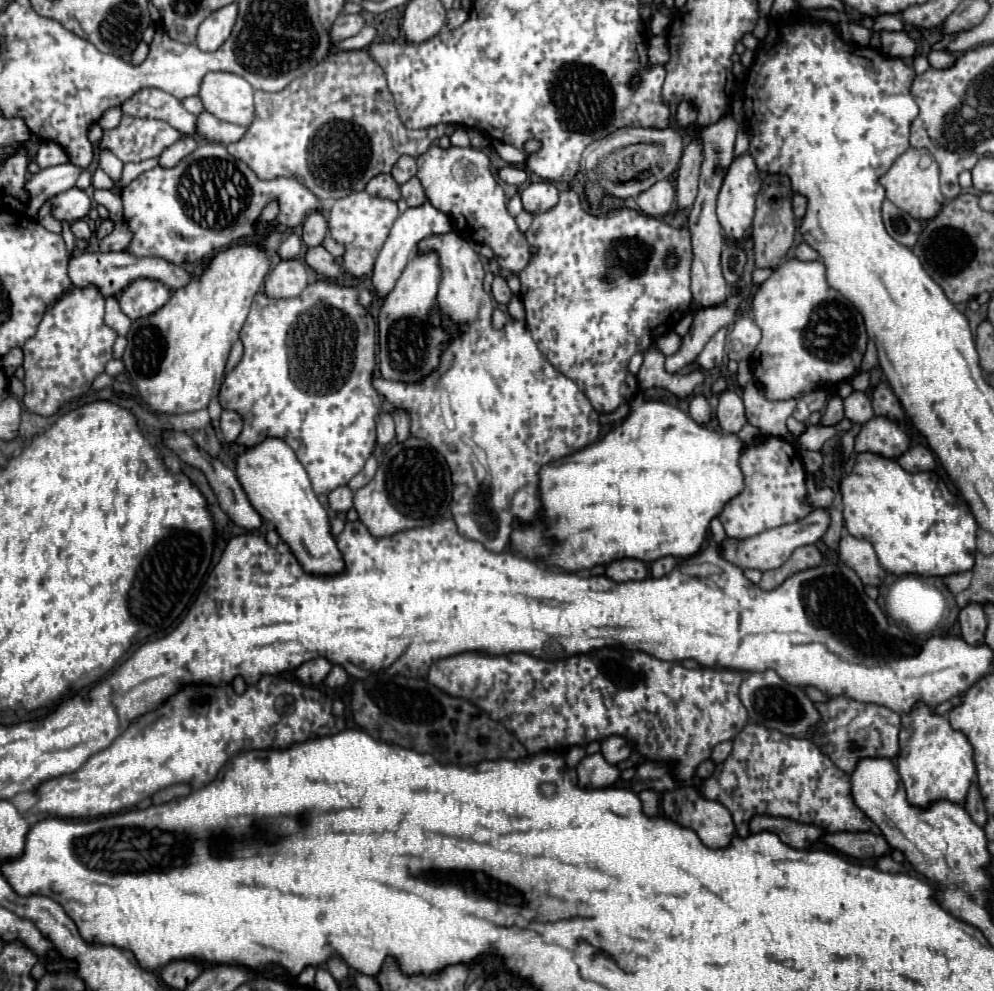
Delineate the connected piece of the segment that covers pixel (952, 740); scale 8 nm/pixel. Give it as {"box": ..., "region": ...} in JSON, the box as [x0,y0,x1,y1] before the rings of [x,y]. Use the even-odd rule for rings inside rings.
{"box":[898,701,976,807],"region":[[[916,701],[912,711],[902,713],[900,729],[900,753],[898,753],[898,773],[908,793],[908,801],[916,807],[928,805],[932,799],[948,799],[952,803],[962,803],[966,799],[970,781],[976,775],[972,747],[966,735],[952,729],[944,715],[938,715],[924,701]]]}

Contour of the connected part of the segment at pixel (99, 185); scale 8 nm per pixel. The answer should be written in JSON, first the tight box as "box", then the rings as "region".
{"box":[92,169,114,189],"region":[[[96,169],[92,175],[92,187],[94,189],[114,189],[114,181],[102,169]]]}

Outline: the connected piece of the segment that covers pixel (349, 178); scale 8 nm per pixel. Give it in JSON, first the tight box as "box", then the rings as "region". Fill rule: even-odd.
{"box":[226,49,438,199],"region":[[[366,49],[360,51],[336,51],[330,53],[322,63],[312,67],[308,73],[294,79],[286,89],[268,93],[254,91],[254,119],[248,125],[244,137],[236,143],[226,145],[230,155],[242,159],[260,179],[290,177],[304,183],[318,199],[342,199],[354,191],[362,191],[366,183],[378,173],[390,173],[394,163],[402,155],[420,157],[436,139],[438,127],[410,131],[402,125],[392,93],[386,85],[384,69],[374,63]],[[316,135],[316,167],[312,163],[312,141]]]}

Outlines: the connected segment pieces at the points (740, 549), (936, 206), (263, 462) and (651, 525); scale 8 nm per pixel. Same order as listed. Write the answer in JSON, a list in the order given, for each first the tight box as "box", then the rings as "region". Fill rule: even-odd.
[{"box":[722,509,830,571],"region":[[[814,509],[810,515],[806,515],[806,519],[800,519],[798,523],[788,523],[782,527],[774,527],[770,531],[762,531],[760,535],[754,535],[746,541],[726,539],[722,557],[742,569],[760,569],[760,571],[776,569],[792,555],[794,549],[804,545],[814,545],[816,541],[820,541],[828,531],[828,527],[830,527],[830,513],[826,509]]]},{"box":[880,149,944,221],"region":[[[908,149],[904,155],[900,155],[890,171],[882,175],[880,183],[886,189],[886,197],[902,211],[910,213],[918,221],[930,221],[938,215],[938,211],[944,205],[944,195],[940,191],[940,181],[938,181],[938,165],[934,157],[928,151],[922,149]]]},{"box":[236,437,344,575],"region":[[[268,437],[254,447],[248,447],[236,457],[236,477],[244,487],[252,507],[270,523],[276,525],[278,535],[290,545],[304,571],[314,575],[332,575],[344,569],[342,555],[330,535],[328,513],[312,491],[306,469],[284,439]]]},{"box":[512,401,744,571],"region":[[[632,401],[632,411],[626,417],[622,425],[612,429],[602,441],[586,447],[586,451],[578,451],[578,455],[570,455],[570,459],[560,459],[558,463],[550,463],[550,467],[542,467],[542,507],[544,507],[544,521],[538,523],[538,527],[514,527],[512,535],[512,549],[530,557],[530,559],[542,559],[546,565],[560,567],[564,571],[578,571],[578,569],[592,569],[594,565],[608,565],[616,559],[640,559],[644,563],[652,563],[660,557],[672,555],[678,559],[688,559],[696,555],[710,531],[710,521],[720,517],[722,509],[730,499],[740,495],[744,491],[744,473],[740,469],[740,457],[744,451],[744,443],[738,435],[724,433],[718,429],[710,429],[706,425],[696,423],[688,413],[682,409],[662,403],[662,401]]]}]

